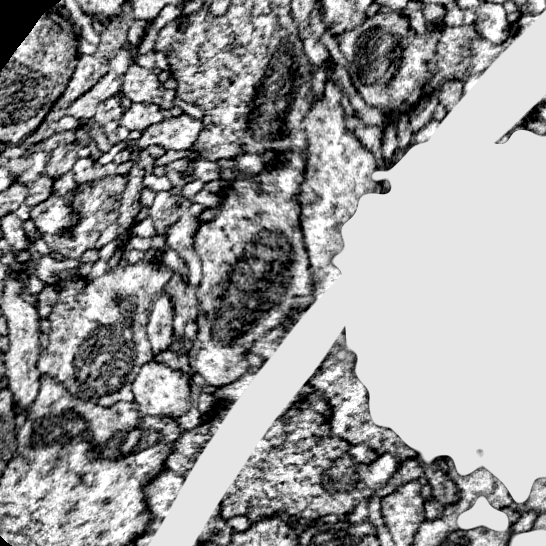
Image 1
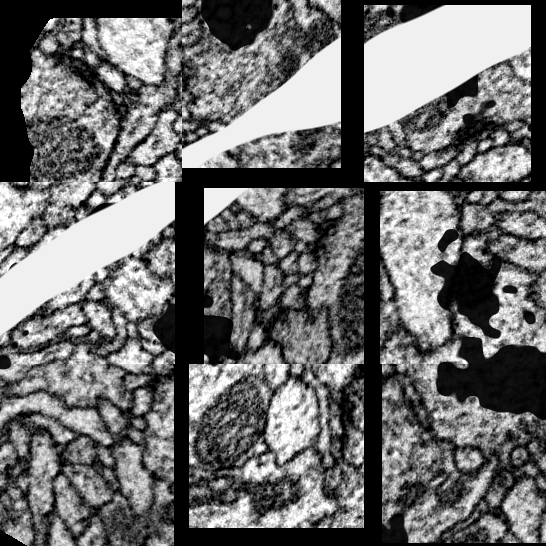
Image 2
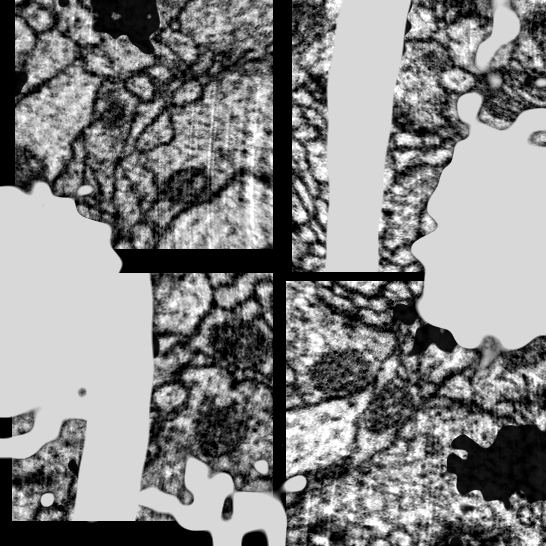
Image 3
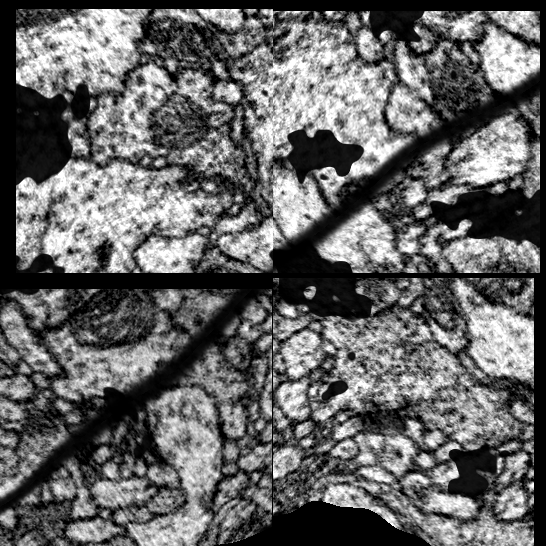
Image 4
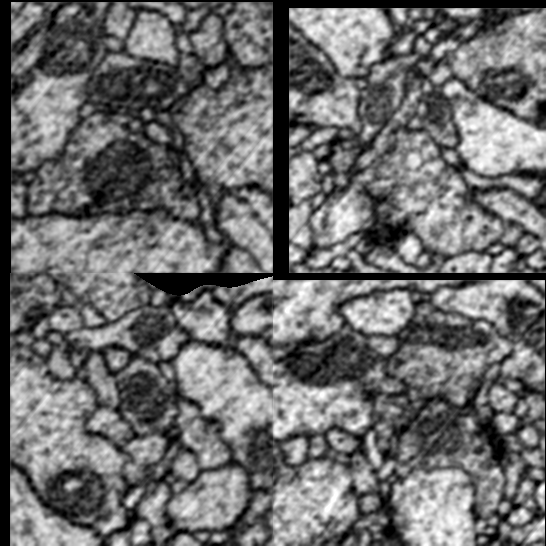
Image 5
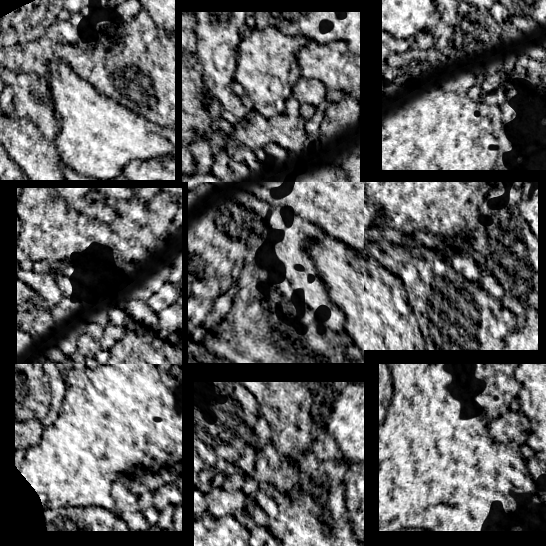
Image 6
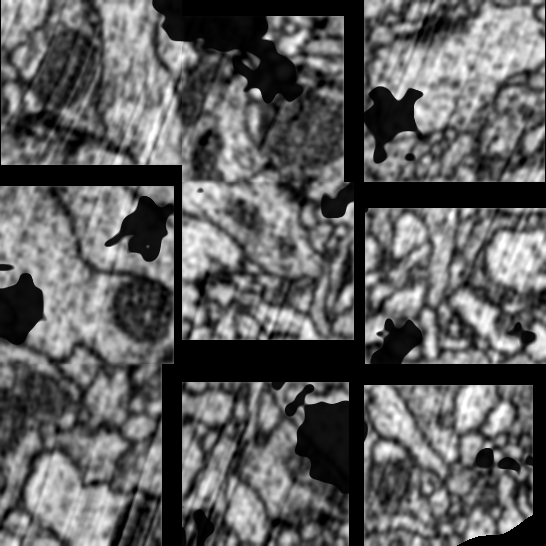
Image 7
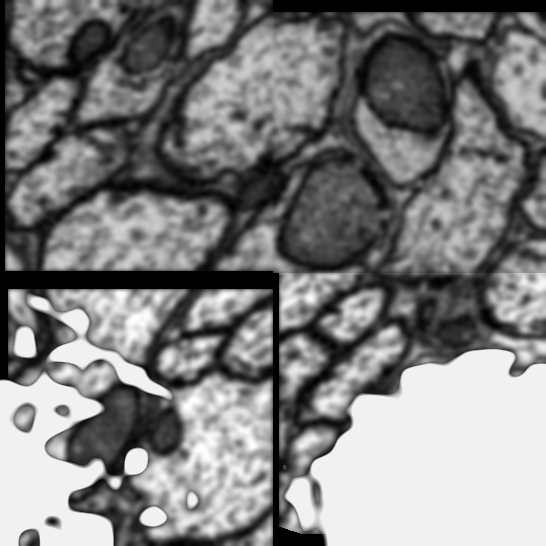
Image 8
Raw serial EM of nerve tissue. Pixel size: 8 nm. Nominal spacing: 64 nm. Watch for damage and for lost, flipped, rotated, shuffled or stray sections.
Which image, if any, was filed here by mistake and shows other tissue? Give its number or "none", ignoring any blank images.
8

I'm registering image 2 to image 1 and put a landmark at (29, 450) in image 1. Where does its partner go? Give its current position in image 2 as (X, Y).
(157, 530)

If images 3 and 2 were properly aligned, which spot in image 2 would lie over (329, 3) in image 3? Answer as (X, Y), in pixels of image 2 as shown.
(357, 350)

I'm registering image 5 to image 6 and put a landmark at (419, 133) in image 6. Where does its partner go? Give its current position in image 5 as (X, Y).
(17, 407)

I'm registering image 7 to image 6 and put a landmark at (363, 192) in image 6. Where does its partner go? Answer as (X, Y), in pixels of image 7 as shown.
(86, 223)

